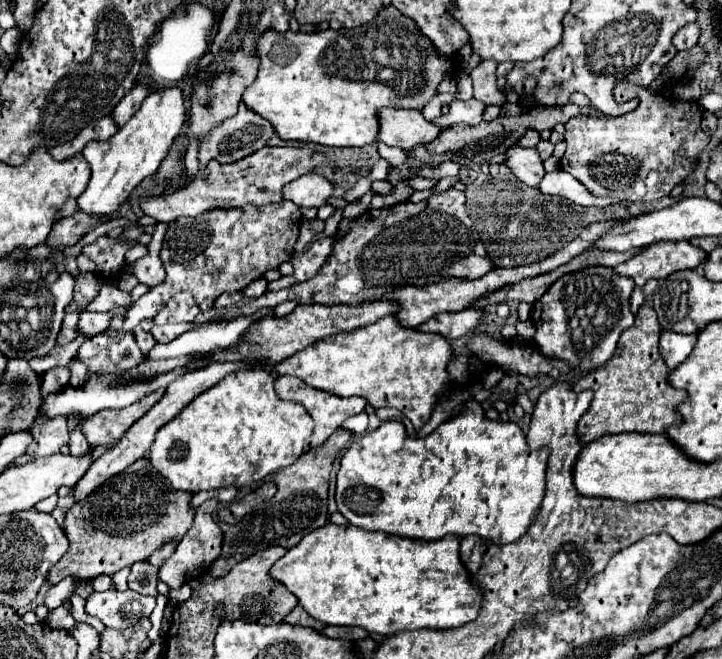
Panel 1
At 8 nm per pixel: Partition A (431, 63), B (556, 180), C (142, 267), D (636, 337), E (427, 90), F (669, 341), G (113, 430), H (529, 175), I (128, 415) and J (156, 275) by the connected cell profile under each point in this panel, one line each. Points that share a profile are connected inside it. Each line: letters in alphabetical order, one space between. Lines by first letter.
A E
B
C J
D
F
G I
H

